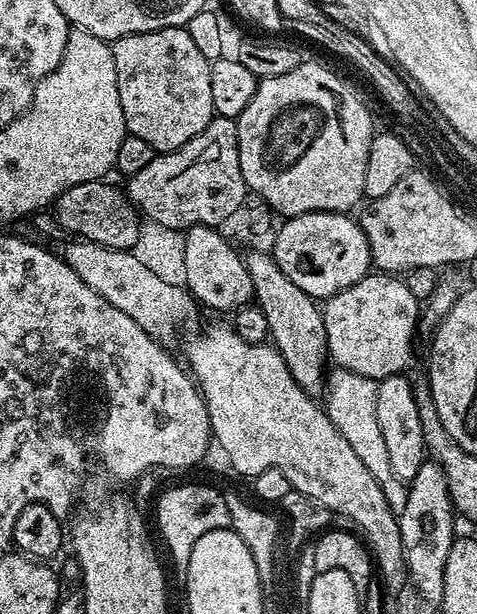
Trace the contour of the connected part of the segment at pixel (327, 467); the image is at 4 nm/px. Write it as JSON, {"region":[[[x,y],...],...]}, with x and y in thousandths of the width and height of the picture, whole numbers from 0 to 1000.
{"region":[[[480,524],[449,526],[426,546],[411,547],[392,562],[390,585],[396,609],[413,624],[423,650],[432,655],[447,720],[474,739],[476,751],[518,777],[553,770],[553,764],[587,764],[587,770],[604,777],[614,798],[683,824],[702,840],[719,839],[744,852],[740,857],[755,866],[757,876],[771,886],[778,906],[788,912],[788,930],[803,951],[820,950],[826,956],[849,951],[855,938],[839,855],[832,837],[805,809],[805,796],[797,796],[788,777],[771,770],[763,751],[746,744],[738,725],[730,725],[730,718],[713,712],[704,692],[696,692],[681,668],[669,658],[665,663],[654,645],[637,640],[629,627],[621,627],[612,607],[604,607],[604,594],[595,594],[595,581],[587,581],[583,567],[564,557],[512,555],[512,549],[497,546]]]}

